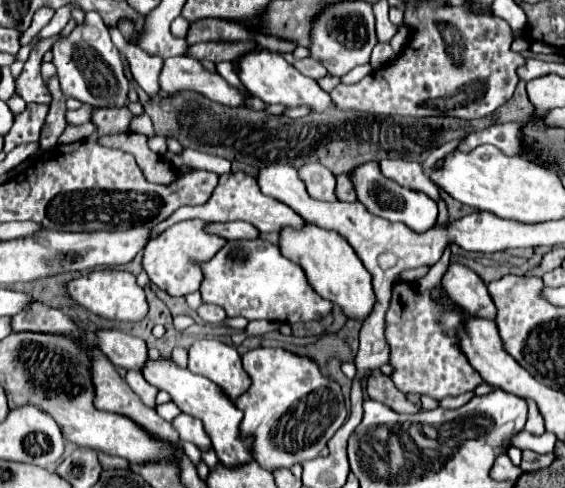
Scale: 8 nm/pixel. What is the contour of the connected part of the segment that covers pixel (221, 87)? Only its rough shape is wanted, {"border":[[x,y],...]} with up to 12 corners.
{"border":[[189,56],[167,58],[165,92],[195,90],[227,106],[245,106],[251,92],[229,86]]}

